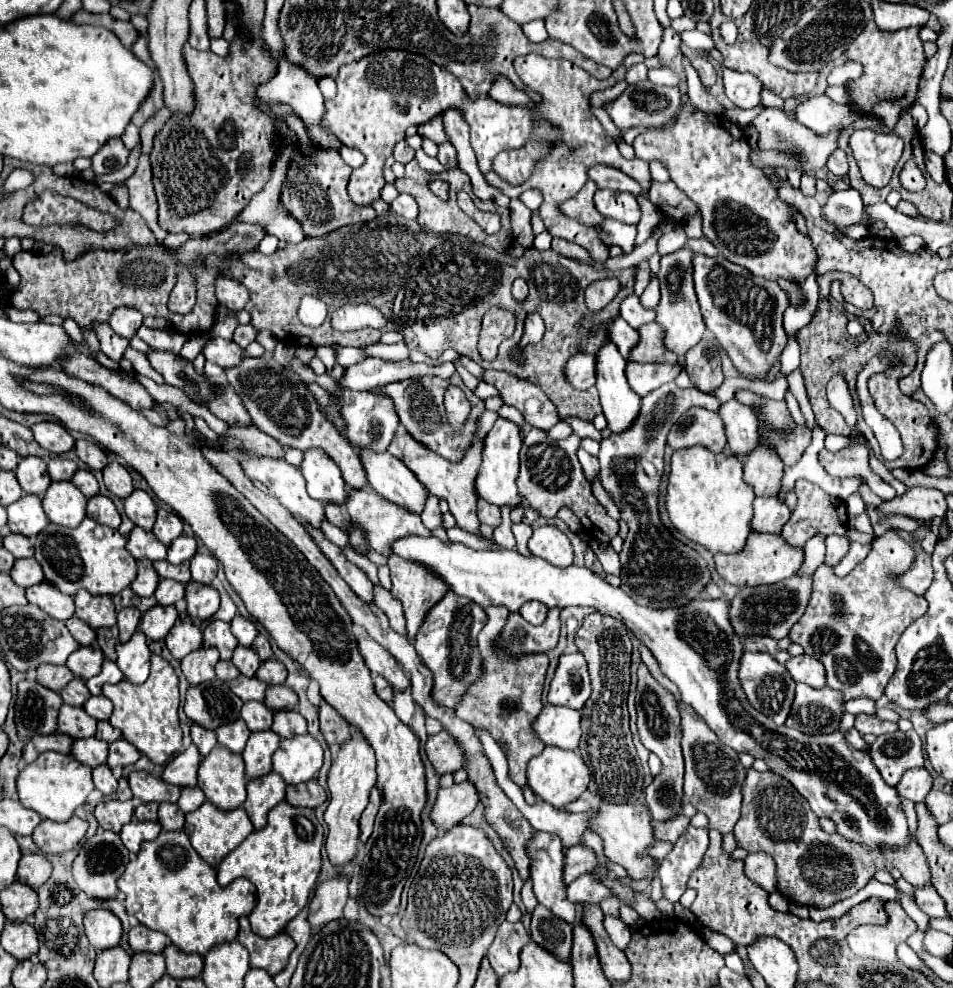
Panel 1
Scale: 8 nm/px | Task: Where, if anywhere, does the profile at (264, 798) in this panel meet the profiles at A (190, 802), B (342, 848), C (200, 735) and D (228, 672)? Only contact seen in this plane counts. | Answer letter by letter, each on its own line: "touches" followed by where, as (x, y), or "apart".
A: apart
B: apart
C: apart
D: apart

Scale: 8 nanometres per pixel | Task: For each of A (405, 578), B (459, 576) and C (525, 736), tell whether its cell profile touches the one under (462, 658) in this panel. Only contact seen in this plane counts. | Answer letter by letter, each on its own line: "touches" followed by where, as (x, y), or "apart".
A: touches (427, 613)
B: touches (467, 598)
C: touches (479, 654)

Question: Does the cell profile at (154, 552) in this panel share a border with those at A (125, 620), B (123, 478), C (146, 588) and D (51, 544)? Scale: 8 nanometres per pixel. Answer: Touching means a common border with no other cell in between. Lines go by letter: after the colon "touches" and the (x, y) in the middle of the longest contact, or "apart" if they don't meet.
A: apart
B: apart
C: touches (145, 558)
D: touches (129, 551)

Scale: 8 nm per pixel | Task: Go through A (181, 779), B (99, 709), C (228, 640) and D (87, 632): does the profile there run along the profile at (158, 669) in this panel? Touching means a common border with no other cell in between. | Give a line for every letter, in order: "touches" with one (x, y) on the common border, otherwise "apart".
A: touches (173, 756)
B: touches (111, 702)
C: apart
D: apart

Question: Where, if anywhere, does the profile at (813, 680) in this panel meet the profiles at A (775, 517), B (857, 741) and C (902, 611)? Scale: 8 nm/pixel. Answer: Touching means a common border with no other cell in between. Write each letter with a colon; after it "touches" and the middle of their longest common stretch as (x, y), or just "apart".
A: apart
B: apart
C: touches (822, 665)

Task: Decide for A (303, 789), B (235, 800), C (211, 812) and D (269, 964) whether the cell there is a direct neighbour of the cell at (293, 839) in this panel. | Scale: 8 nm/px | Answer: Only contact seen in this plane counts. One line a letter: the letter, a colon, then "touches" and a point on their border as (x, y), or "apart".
A: touches (298, 806)
B: apart
C: touches (235, 847)
D: touches (258, 934)

